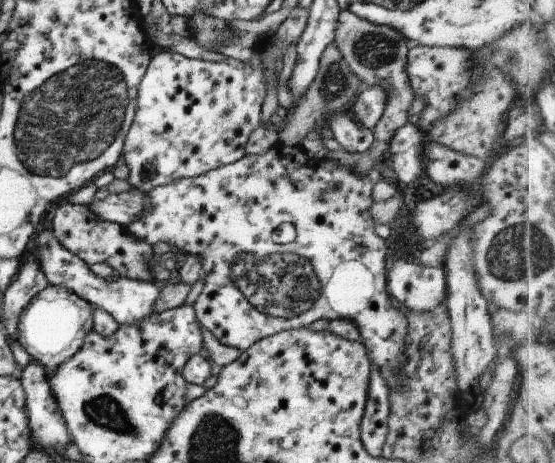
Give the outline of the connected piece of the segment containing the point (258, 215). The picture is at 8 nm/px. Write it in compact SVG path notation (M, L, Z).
M413 121L404 123L398 127L387 142L387 151L381 155L380 163L376 162L365 174L355 172L350 167L340 165L330 159L308 158L307 154L300 146L288 146L281 142L276 142L274 146L266 150L264 154L246 154L244 153L237 161L227 165L220 165L218 168L209 170L204 174L172 181L167 185L160 185L148 191L145 195L145 207L143 215L133 223L130 223L124 230L130 233L138 240L144 240L145 243L156 244L156 242L166 242L169 246L178 248L185 256L195 256L201 261L201 276L203 276L203 285L194 301L193 311L197 322L203 326L220 344L227 347L234 347L239 351L250 348L257 340L288 329L299 329L312 324L319 318L342 319L353 322L359 332L360 342L365 346L365 353L369 362L377 368L378 374L388 387L399 388L399 366L403 358L404 339L407 331L407 318L387 293L386 277L384 268L388 266L384 260L388 256L389 250L386 248L386 242L380 238L373 229L375 223L370 218L369 208L373 203L371 199L371 188L375 182L381 179L382 162L385 161L396 174L398 182L412 182L423 172L423 159L421 152L424 146L424 133L414 126Z

